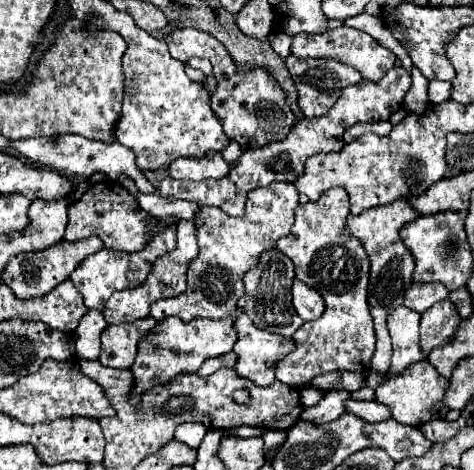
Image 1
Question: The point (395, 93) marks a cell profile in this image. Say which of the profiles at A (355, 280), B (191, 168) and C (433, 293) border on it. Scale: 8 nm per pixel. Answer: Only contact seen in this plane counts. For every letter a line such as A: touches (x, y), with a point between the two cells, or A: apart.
A: apart
B: touches (201, 180)
C: apart

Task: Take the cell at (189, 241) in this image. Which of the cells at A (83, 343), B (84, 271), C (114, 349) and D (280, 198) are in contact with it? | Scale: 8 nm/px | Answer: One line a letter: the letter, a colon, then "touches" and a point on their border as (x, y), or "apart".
A: touches (104, 318)
B: touches (149, 270)
C: touches (128, 322)
D: touches (186, 271)

